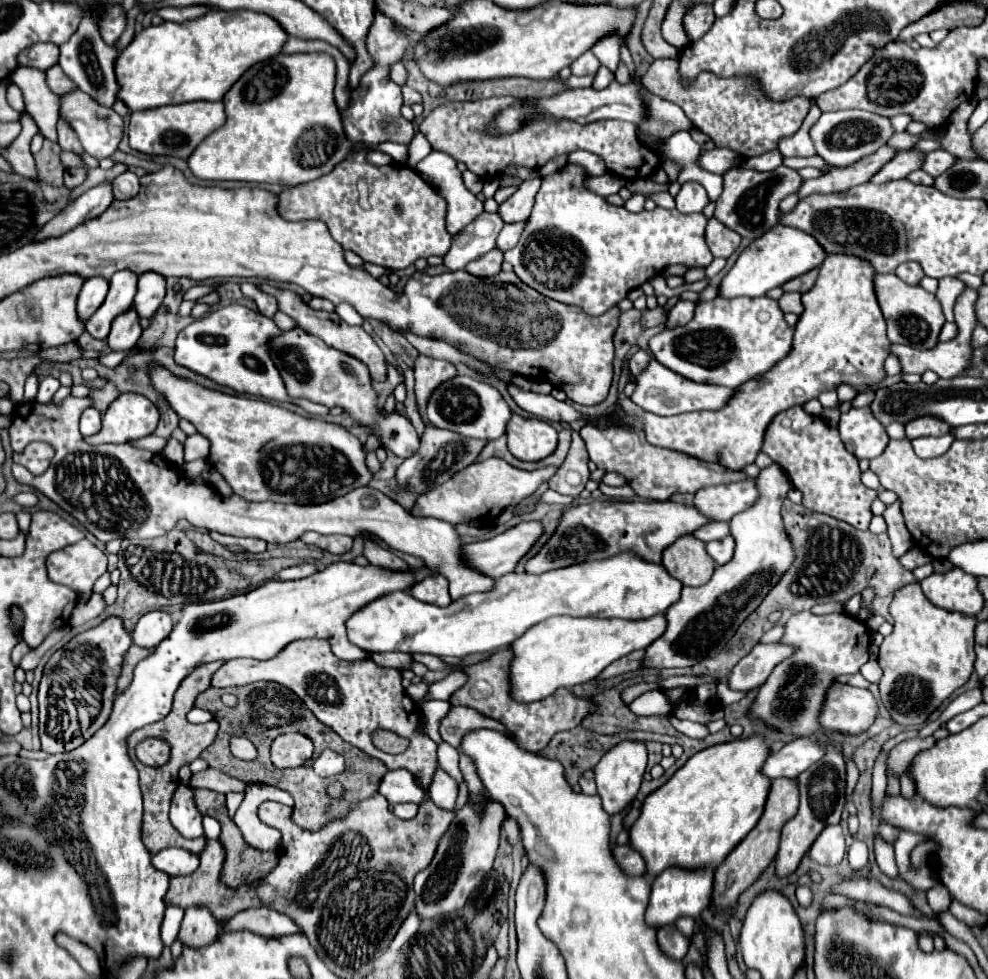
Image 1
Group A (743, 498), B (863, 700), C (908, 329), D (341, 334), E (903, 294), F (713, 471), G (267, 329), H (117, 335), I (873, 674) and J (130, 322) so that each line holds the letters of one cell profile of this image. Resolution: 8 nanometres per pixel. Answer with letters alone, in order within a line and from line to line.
A
B
C E
D
F
G
H J
I

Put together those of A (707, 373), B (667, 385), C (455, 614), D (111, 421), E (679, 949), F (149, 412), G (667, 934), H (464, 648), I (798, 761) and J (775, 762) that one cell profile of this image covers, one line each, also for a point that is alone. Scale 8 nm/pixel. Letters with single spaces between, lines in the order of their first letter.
A
B
C H
D F
E G
I J

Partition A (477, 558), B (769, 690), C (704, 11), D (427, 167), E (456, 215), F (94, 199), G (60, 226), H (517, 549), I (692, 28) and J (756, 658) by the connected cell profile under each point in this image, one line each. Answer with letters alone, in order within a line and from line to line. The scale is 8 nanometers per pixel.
A H
B
C I
D E
F G
J

